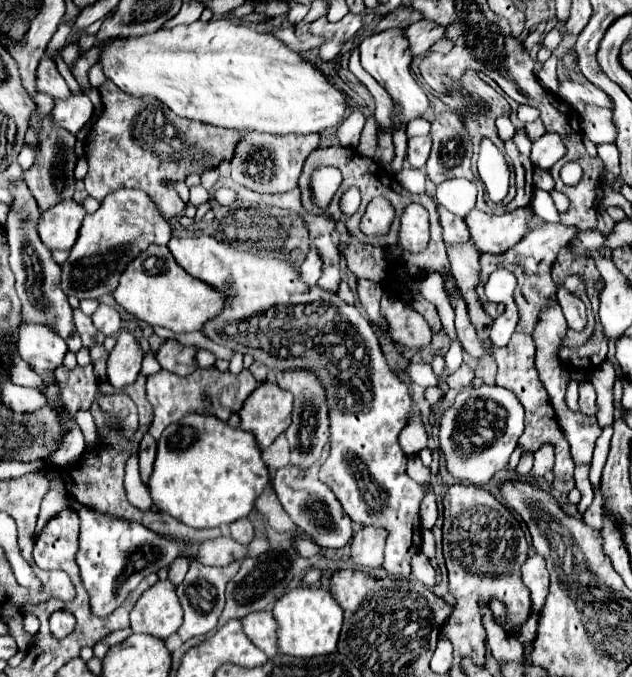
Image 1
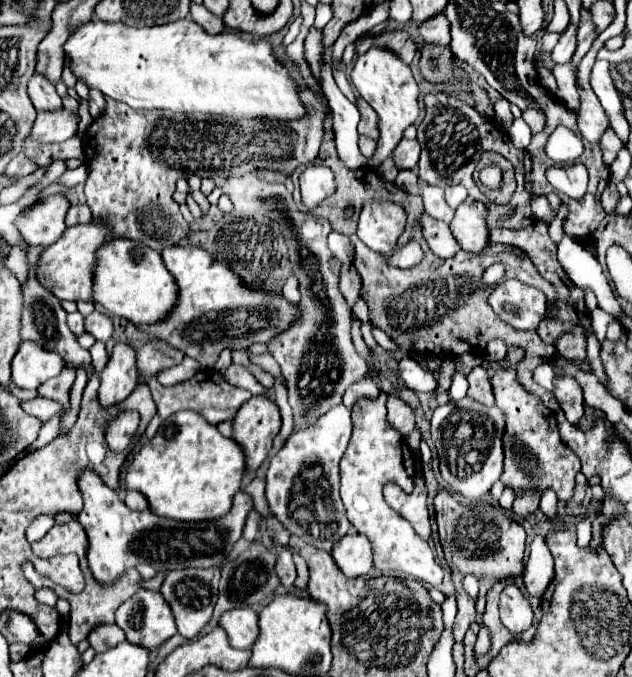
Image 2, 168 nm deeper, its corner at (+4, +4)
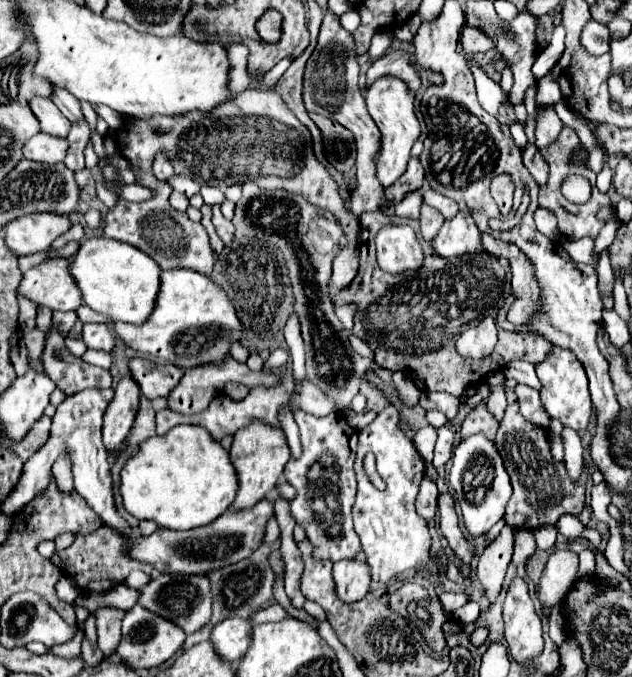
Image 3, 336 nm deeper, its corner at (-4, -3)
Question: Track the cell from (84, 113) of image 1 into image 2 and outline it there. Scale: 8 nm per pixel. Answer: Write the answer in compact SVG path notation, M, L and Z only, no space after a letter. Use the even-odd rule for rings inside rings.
M52 111L52 113L38 113L32 129L30 139L38 143L62 143L76 135L78 119L68 111Z

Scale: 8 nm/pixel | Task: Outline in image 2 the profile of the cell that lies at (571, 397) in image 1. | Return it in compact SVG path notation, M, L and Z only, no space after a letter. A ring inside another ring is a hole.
M544 363L542 367L536 367L534 369L534 381L538 383L538 385L542 385L544 389L548 389L548 391L552 391L554 389L554 371L552 371L552 367L548 365L548 363Z

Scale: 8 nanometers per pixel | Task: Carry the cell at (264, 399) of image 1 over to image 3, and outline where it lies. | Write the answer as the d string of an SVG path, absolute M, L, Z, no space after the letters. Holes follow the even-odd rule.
M252 420L248 426L240 428L238 434L234 434L230 456L238 470L240 482L240 490L236 494L232 508L248 508L266 498L274 490L280 474L284 472L286 462L290 460L290 448L286 444L284 432L278 426L270 426L264 420Z

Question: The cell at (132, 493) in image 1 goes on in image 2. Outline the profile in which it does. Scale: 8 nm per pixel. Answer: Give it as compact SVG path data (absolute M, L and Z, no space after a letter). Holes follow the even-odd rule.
M128 491L124 503L126 503L126 507L130 507L132 511L142 511L142 509L148 507L148 503L144 503L144 495L138 495L136 491Z

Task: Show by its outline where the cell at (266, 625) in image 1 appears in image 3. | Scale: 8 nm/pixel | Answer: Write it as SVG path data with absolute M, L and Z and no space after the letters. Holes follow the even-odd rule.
M226 618L212 630L212 642L226 660L240 660L252 642L254 624L248 618Z

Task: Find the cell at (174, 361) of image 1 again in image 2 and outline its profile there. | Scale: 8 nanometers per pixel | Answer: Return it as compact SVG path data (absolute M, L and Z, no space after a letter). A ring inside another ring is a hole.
M152 339L136 351L136 367L142 377L150 377L168 367L174 367L182 359L184 359L184 355L180 351L176 351L174 347L166 345L160 339Z

